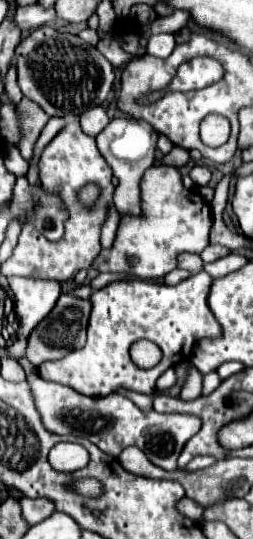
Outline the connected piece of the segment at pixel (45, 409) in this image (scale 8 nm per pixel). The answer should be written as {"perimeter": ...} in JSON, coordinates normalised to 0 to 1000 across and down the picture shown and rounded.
{"perimeter":[[[150,694],[111,698],[111,712],[134,727],[150,764],[166,768],[166,783],[198,801],[221,805],[285,805],[316,813],[348,813],[403,839],[435,846],[474,846],[498,827],[538,824],[601,861],[680,876],[696,872],[696,853],[711,846],[719,827],[791,798],[791,776],[767,768],[632,768],[617,761],[553,761],[530,746],[474,731],[435,731],[411,738],[324,735],[300,724],[174,705]]]}

